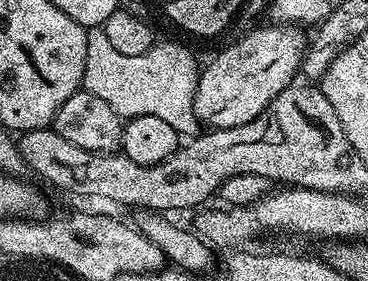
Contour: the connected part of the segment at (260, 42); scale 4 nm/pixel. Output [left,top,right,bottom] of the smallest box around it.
[192,24,306,129]

